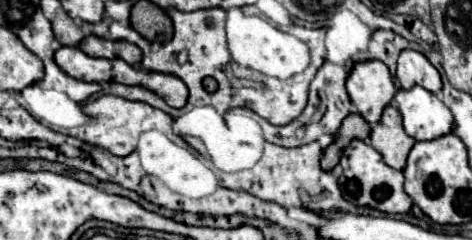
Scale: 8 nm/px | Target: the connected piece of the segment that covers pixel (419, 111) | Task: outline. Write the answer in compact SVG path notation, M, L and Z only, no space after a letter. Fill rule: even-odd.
M412 87L410 91L404 91L400 89L394 97L398 101L398 109L402 113L402 123L404 123L404 129L410 137L414 137L416 141L432 141L432 139L438 139L442 135L448 135L452 131L452 113L450 109L430 91L426 91L424 87Z

